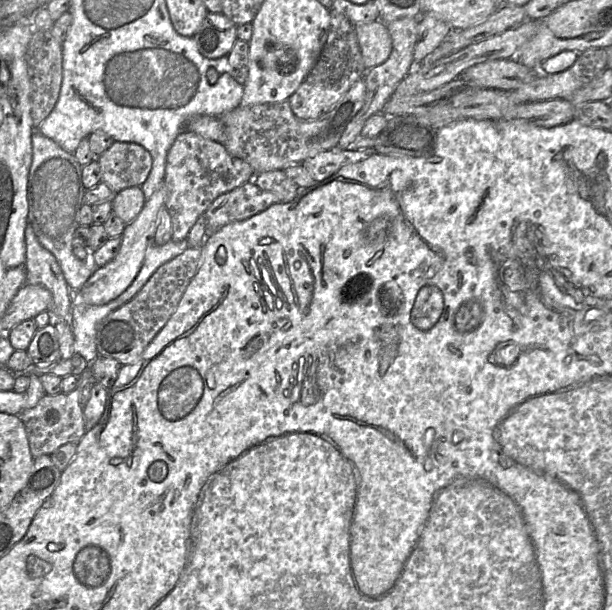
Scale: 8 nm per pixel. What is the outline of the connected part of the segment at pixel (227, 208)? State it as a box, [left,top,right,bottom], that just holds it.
[204,181,280,237]

